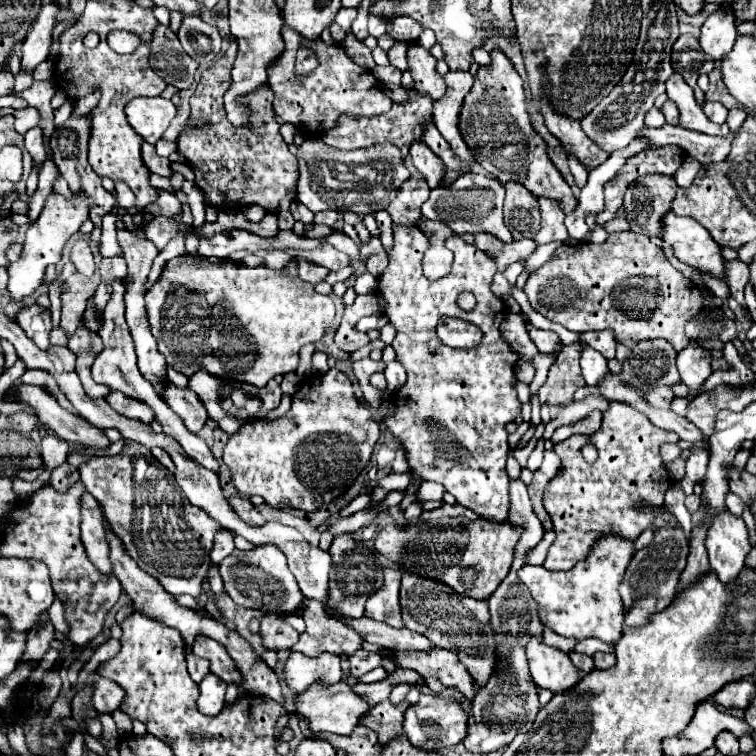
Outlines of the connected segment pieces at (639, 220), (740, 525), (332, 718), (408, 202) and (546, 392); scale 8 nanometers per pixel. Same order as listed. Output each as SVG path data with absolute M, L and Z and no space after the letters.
M644 176L632 182L624 194L626 220L632 232L646 236L662 236L664 216L672 210L676 182L672 176Z
M724 512L724 516L716 516L706 536L706 550L710 568L712 572L716 572L718 580L724 584L736 580L736 576L744 568L748 552L752 550L744 520L732 516L730 512Z
M336 684L336 686L328 686L328 688L312 686L308 692L296 696L294 704L296 704L294 714L308 720L312 738L320 738L322 732L334 732L340 736L348 736L368 710L368 704L360 696L356 696L352 690L346 690L346 684Z
M408 178L402 186L400 192L396 194L396 200L392 200L392 204L388 204L386 212L390 214L392 222L402 224L402 226L414 226L422 230L422 212L420 206L428 200L430 196L430 188L426 180L416 180L416 178Z
M564 346L558 360L552 364L546 384L538 390L540 404L568 404L572 402L574 392L584 386L580 374L580 348Z

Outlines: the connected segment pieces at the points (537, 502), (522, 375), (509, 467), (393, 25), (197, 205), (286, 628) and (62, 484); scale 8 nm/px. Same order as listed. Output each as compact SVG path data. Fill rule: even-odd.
M546 450L546 452L544 452L544 462L542 462L540 470L534 474L532 484L528 486L528 492L530 492L530 496L532 496L534 512L536 512L536 516L540 518L540 522L544 524L544 528L550 528L550 526L552 526L552 520L550 520L548 512L544 510L542 492L544 492L546 484L554 478L554 474L558 472L558 468L560 468L560 458L556 456L554 450Z
M526 361L517 362L515 366L515 374L517 380L526 384L530 384L535 376L535 368L532 363ZM520 364L523 367L520 367Z
M508 449L508 458L506 462L506 472L510 479L519 479L521 474L521 466L513 457L514 450Z
M396 16L388 24L388 34L394 40L402 40L402 42L406 42L406 40L418 40L420 32L422 32L422 26L416 20L408 18L408 16Z
M184 182L184 188L182 188L184 192L186 192L186 196L188 196L188 204L190 204L190 208L192 208L192 216L194 216L194 228L198 228L198 226L202 226L206 220L204 220L204 210L206 210L206 206L204 206L204 194L196 188L196 184L194 182Z
M264 616L260 620L260 638L262 638L262 646L266 650L290 650L300 634L290 626L286 624L280 616Z
M64 462L52 470L50 484L54 488L68 488L68 484L72 484L72 480L80 480L80 474L78 474L78 468L68 462Z

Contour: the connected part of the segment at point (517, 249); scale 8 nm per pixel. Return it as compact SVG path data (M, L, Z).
M520 240L520 242L510 242L504 246L504 252L496 258L496 266L498 272L504 272L508 264L518 262L518 260L526 260L532 252L536 250L534 240Z

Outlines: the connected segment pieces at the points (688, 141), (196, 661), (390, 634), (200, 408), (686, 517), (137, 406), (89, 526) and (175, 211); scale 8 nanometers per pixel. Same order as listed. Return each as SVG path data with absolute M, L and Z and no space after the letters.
M664 124L662 128L642 128L636 134L638 140L648 142L652 148L662 148L666 144L676 144L686 150L688 156L700 160L700 164L722 162L730 154L732 138L712 138L702 132L686 130L680 126Z
M188 654L186 656L186 662L188 662L188 672L190 672L190 678L200 684L204 680L204 676L210 672L210 662L208 660L202 660L194 654Z
M368 616L362 618L342 618L346 626L350 626L356 634L360 634L364 640L384 646L388 650L424 650L430 652L436 648L426 636L420 636L416 632L410 632L408 628L396 630L384 622L374 622Z
M168 384L168 388L164 390L164 400L182 418L184 426L190 432L196 434L206 424L208 420L206 408L204 404L200 404L200 398L192 390L182 390L176 388L174 384Z
M672 483L670 488L666 491L664 507L676 517L678 523L684 529L686 538L690 540L690 538L692 538L693 524L691 521L691 515L687 511L684 503L685 498L686 495L684 494L680 484Z
M110 392L110 396L106 400L108 400L108 404L116 412L120 412L120 414L124 414L128 418L136 418L136 420L140 420L144 424L152 424L154 422L152 408L146 406L146 404L142 404L140 400L132 400L132 398L124 396L122 392Z
M84 494L84 500L82 500L82 540L92 564L96 564L100 572L112 576L104 516L102 516L100 504L96 504L96 498L92 494Z
M160 190L160 200L156 204L152 204L152 208L148 208L148 212L144 214L152 214L152 216L180 216L182 214L182 204L174 194L168 194L164 190Z

